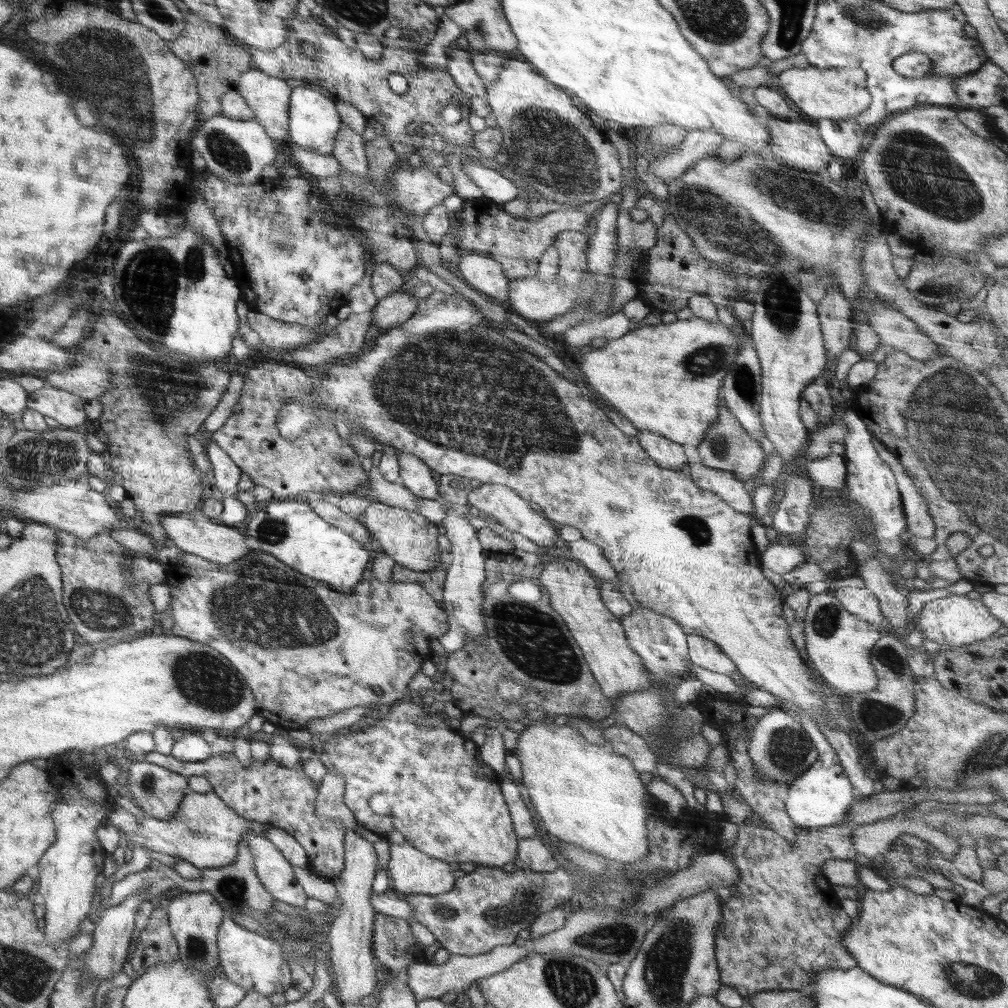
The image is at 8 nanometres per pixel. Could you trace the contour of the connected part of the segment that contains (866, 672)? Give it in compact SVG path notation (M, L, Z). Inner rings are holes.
M827 592L810 597L804 623L806 648L803 655L824 683L842 696L876 688L878 677L870 660L870 651L882 636L879 628L847 612L838 598Z

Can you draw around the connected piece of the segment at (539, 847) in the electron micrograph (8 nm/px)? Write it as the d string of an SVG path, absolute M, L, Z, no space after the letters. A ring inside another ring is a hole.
M526 838L518 842L518 864L536 872L552 872L560 868L552 852L542 844L540 838Z

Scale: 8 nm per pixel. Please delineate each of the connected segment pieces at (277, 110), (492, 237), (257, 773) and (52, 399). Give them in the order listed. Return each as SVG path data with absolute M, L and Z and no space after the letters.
M251 68L241 74L238 82L238 95L247 100L248 107L252 108L254 120L257 121L276 142L284 143L290 140L290 104L292 88L286 84L286 79L272 77L264 71Z
M484 196L464 199L462 209L448 213L449 228L454 228L454 236L459 246L457 253L460 257L472 253L488 255L503 265L503 272L510 281L535 276L541 256L560 232L589 232L595 218L576 208L553 211L542 218L531 215L514 218L498 206L490 206L490 203L491 200Z
M155 750L148 752L144 761L167 767L168 770L176 771L176 774L206 777L212 784L213 791L240 816L288 831L307 851L307 868L311 873L325 880L334 880L343 872L346 864L344 838L347 829L339 820L320 820L315 815L319 785L308 778L302 764L288 768L272 758L256 760L253 757L249 758L248 763L243 763L230 752L192 762L174 758L171 754L160 754Z
M47 384L44 388L29 393L27 408L54 418L60 427L74 428L87 420L86 403L81 396Z

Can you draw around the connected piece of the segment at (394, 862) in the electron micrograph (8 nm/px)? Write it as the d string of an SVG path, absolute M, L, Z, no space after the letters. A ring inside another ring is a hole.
M366 828L360 829L357 833L362 837L362 839L366 839L366 841L372 843L372 845L374 845L376 842L388 842L391 857L388 861L386 869L387 874L391 878L391 889L400 891L406 895L437 895L452 890L458 873L452 871L448 862L444 862L438 858L432 858L431 856L420 852L420 850L412 847L412 845L410 845L406 839L402 846L397 846L389 841L389 836L374 834Z

